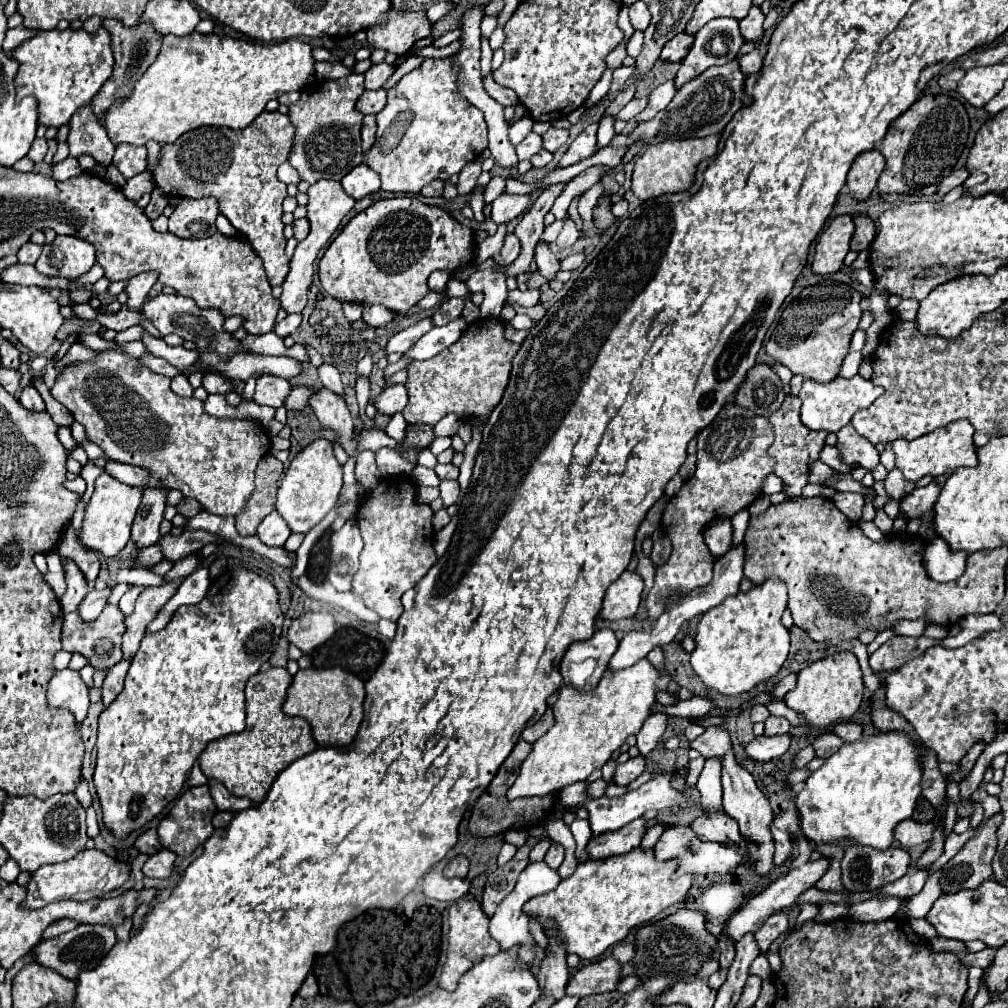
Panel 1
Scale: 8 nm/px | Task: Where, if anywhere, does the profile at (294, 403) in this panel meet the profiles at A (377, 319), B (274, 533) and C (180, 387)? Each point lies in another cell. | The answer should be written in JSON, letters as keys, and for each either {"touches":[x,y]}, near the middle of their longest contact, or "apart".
{"A":"apart","B":"apart","C":"apart"}

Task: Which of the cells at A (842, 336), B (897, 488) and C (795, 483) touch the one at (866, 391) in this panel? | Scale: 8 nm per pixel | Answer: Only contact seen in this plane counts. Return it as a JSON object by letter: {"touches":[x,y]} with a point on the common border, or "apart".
{"A":{"touches":[821,382]},"B":"apart","C":{"touches":[803,423]}}

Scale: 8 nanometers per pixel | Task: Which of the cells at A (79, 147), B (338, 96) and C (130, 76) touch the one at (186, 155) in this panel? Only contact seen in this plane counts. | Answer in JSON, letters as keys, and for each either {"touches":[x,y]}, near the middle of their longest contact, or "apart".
{"A":"apart","B":{"touches":[293,135]},"C":"apart"}

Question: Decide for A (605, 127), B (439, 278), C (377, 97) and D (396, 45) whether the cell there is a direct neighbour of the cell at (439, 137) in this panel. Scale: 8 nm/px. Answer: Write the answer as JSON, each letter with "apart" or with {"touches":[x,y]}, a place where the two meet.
{"A":"apart","B":"apart","C":{"touches":[385,104]},"D":"apart"}

